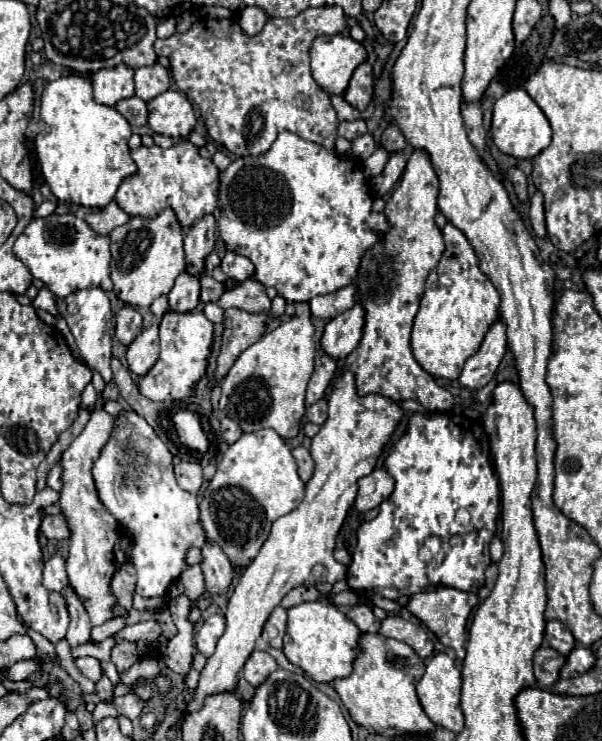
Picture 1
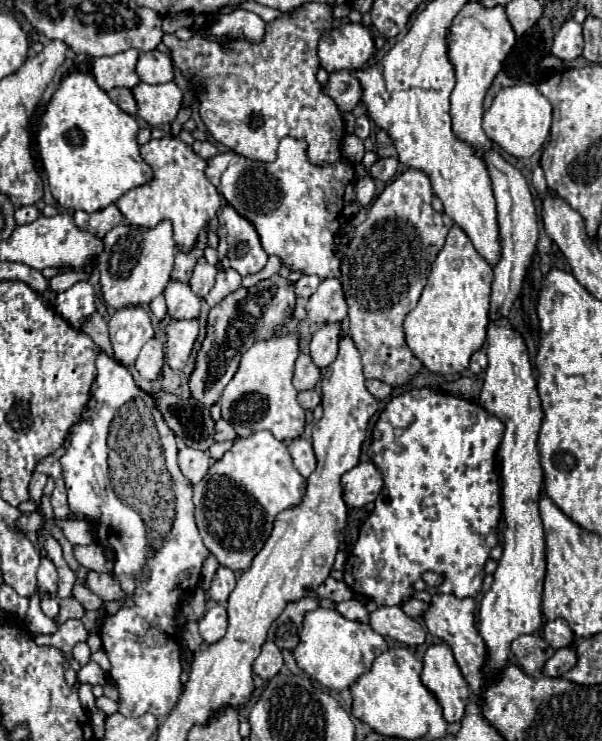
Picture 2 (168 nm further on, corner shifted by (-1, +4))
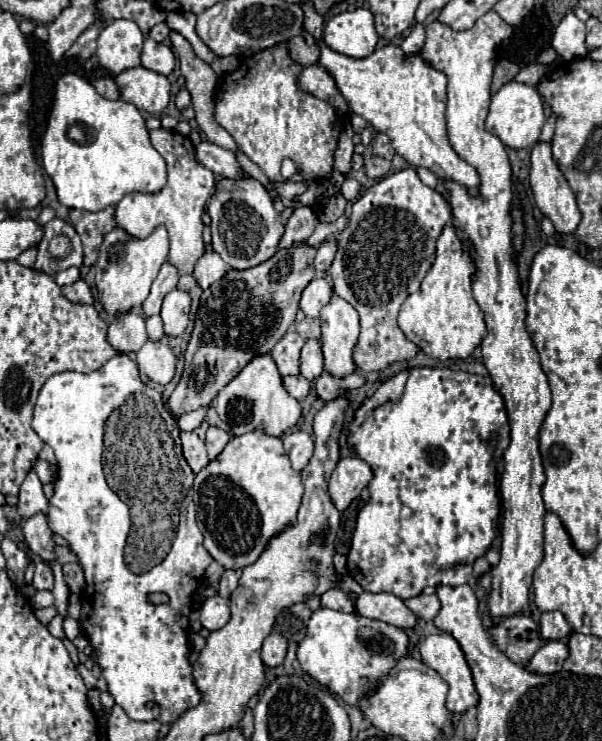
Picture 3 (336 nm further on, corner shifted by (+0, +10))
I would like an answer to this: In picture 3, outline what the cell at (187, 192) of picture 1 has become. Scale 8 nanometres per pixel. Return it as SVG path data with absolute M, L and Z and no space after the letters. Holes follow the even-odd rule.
M151 130L151 144L167 162L167 186L163 186L155 194L125 194L117 204L117 226L127 230L135 238L145 238L159 224L163 224L171 238L171 254L169 262L177 266L179 274L191 274L195 262L203 256L205 246L201 240L203 222L201 216L205 212L207 200L215 194L215 174L211 170L203 170L195 160L195 146L187 136L181 136L173 130Z

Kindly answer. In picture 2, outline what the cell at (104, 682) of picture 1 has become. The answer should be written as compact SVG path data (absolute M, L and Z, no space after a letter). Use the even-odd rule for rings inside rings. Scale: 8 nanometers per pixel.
M70 618L64 624L60 624L54 634L38 635L35 642L39 646L56 646L64 654L68 654L68 652L72 652L75 644L86 641L86 638L88 638L88 632L84 630L81 620Z

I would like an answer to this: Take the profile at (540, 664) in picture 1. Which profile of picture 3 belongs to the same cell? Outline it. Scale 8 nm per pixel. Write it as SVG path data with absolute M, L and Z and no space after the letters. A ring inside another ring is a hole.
M517 614L503 620L499 626L491 626L491 638L499 650L503 650L511 662L527 666L533 654L543 646L539 626L527 614Z

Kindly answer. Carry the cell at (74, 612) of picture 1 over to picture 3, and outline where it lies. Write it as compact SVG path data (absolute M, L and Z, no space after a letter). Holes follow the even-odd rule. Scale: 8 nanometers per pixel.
M46 514L31 516L23 522L23 534L25 542L29 544L31 552L35 552L39 558L46 562L55 560L55 542L53 542L53 530L49 528Z

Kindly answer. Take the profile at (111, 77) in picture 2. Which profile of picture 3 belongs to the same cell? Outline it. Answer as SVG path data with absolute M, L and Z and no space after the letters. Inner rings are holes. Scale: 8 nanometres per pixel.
M115 20L107 24L97 38L99 64L115 76L127 68L139 66L143 40L145 36L135 22Z

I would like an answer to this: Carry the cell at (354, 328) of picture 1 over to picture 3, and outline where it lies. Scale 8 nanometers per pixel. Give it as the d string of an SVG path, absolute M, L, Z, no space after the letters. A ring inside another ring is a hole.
M311 338L305 342L301 350L301 374L307 380L315 380L323 372L323 352L321 352L321 342Z

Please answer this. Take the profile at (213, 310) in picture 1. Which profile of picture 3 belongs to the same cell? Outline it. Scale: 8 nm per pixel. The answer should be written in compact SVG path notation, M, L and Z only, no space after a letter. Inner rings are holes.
M207 250L207 252L199 258L199 262L195 264L193 276L197 278L199 286L201 286L203 290L207 290L213 282L221 280L229 270L231 270L229 264L225 264L225 262L219 258L219 254L215 254L213 250Z

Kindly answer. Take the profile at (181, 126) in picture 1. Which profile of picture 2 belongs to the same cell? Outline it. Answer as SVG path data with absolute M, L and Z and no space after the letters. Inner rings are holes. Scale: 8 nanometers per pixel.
M140 82L130 92L138 104L138 116L146 120L150 126L164 126L174 122L182 106L182 92L174 82L166 84Z

